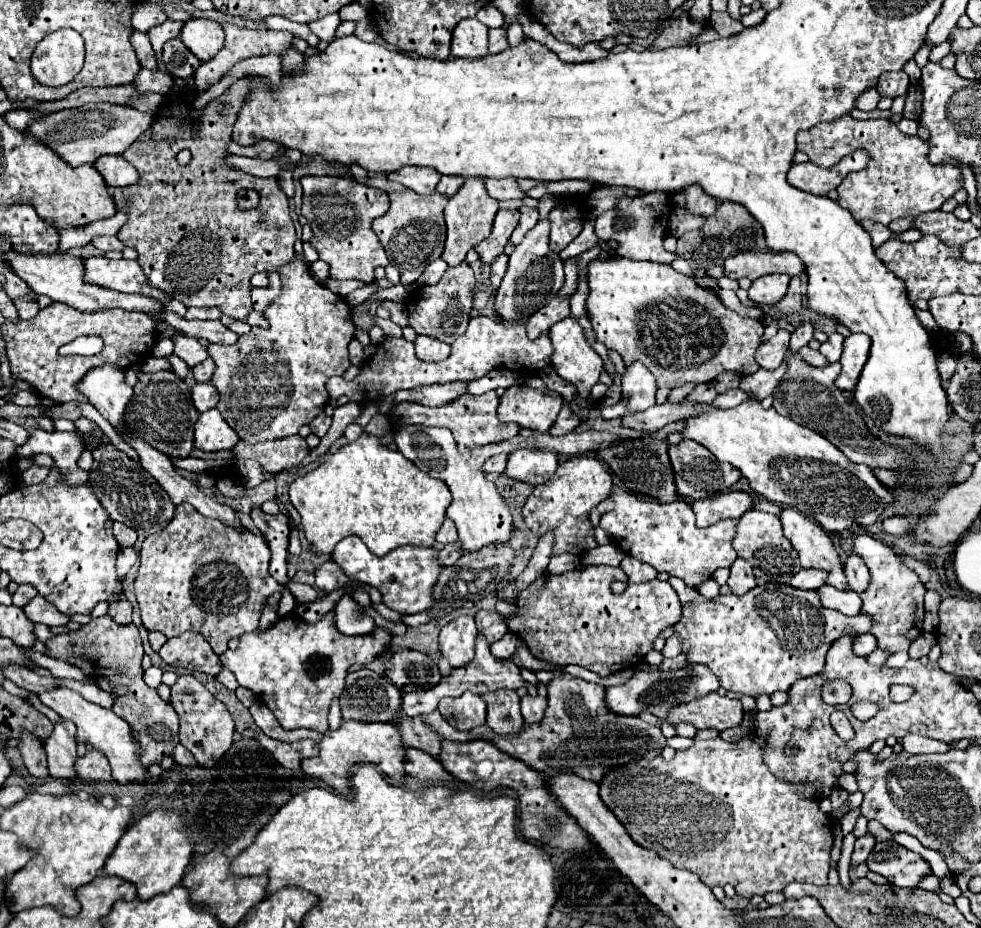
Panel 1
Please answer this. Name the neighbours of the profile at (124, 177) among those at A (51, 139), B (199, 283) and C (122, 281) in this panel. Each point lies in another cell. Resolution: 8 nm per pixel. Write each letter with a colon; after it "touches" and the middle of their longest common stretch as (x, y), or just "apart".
A: touches (107, 154)
B: touches (135, 168)
C: apart

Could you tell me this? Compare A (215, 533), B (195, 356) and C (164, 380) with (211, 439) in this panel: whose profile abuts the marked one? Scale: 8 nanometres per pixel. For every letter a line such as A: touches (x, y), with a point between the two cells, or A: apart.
A: apart
B: apart
C: touches (193, 429)

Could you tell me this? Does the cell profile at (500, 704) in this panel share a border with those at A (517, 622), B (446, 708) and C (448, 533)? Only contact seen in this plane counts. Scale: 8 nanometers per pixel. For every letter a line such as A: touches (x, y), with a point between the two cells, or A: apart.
A: apart
B: touches (486, 706)
C: apart

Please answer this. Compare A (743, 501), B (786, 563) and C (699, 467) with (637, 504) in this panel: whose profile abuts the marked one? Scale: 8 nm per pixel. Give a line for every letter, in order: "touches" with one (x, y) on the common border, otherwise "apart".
A: touches (712, 524)
B: touches (733, 537)
C: touches (684, 499)

